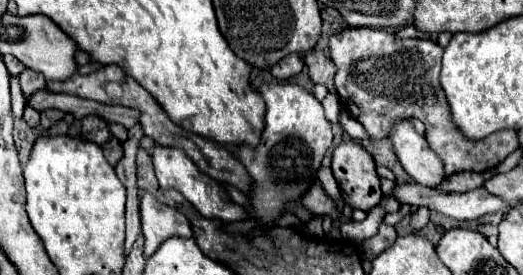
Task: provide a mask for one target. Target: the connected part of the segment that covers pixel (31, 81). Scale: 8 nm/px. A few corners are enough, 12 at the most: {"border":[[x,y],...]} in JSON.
{"border":[[25,69],[21,77],[25,97],[45,87],[45,77]]}

